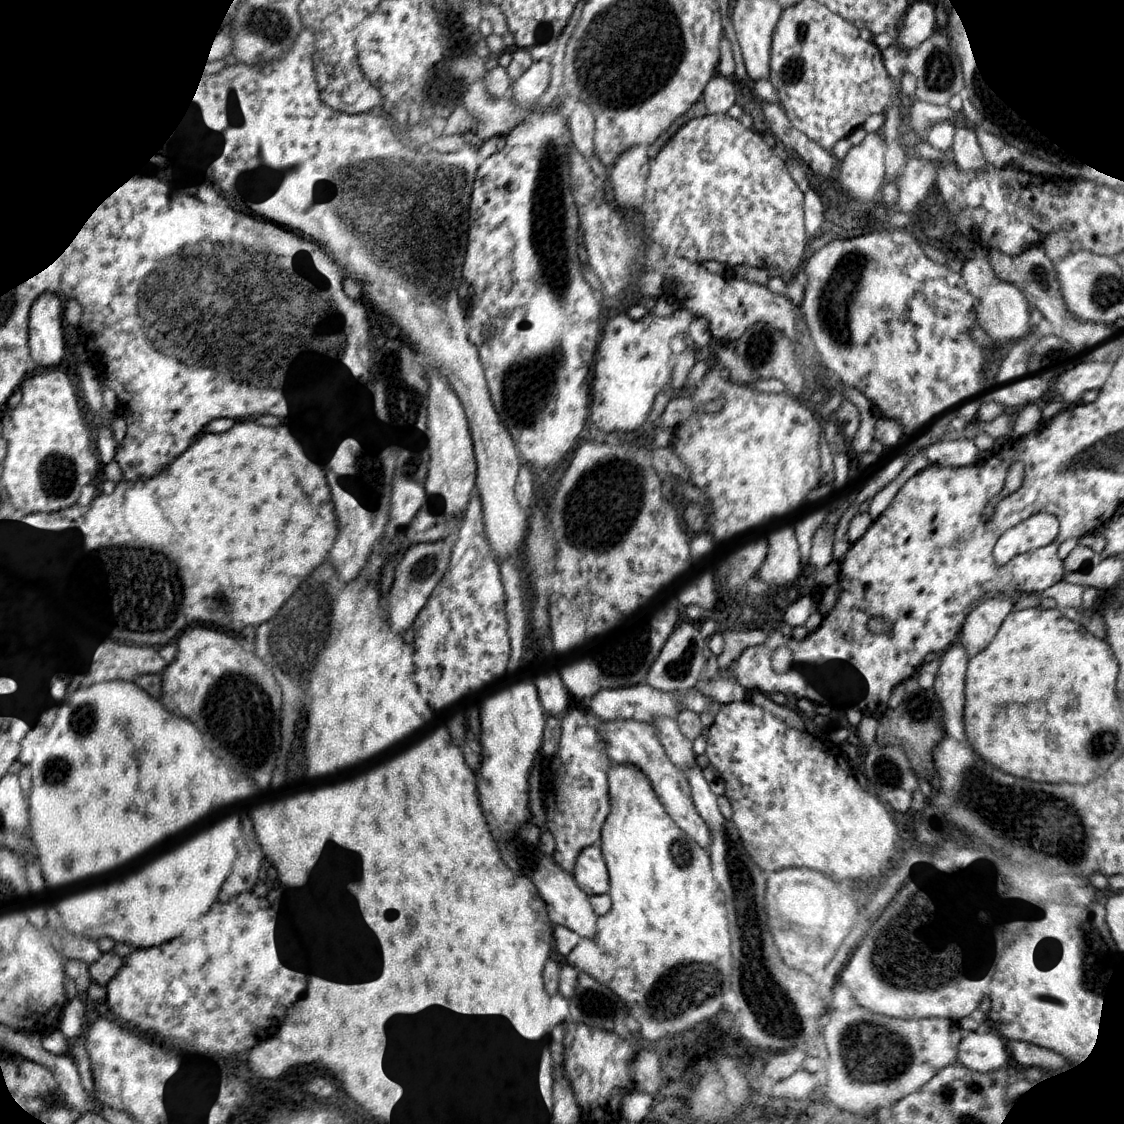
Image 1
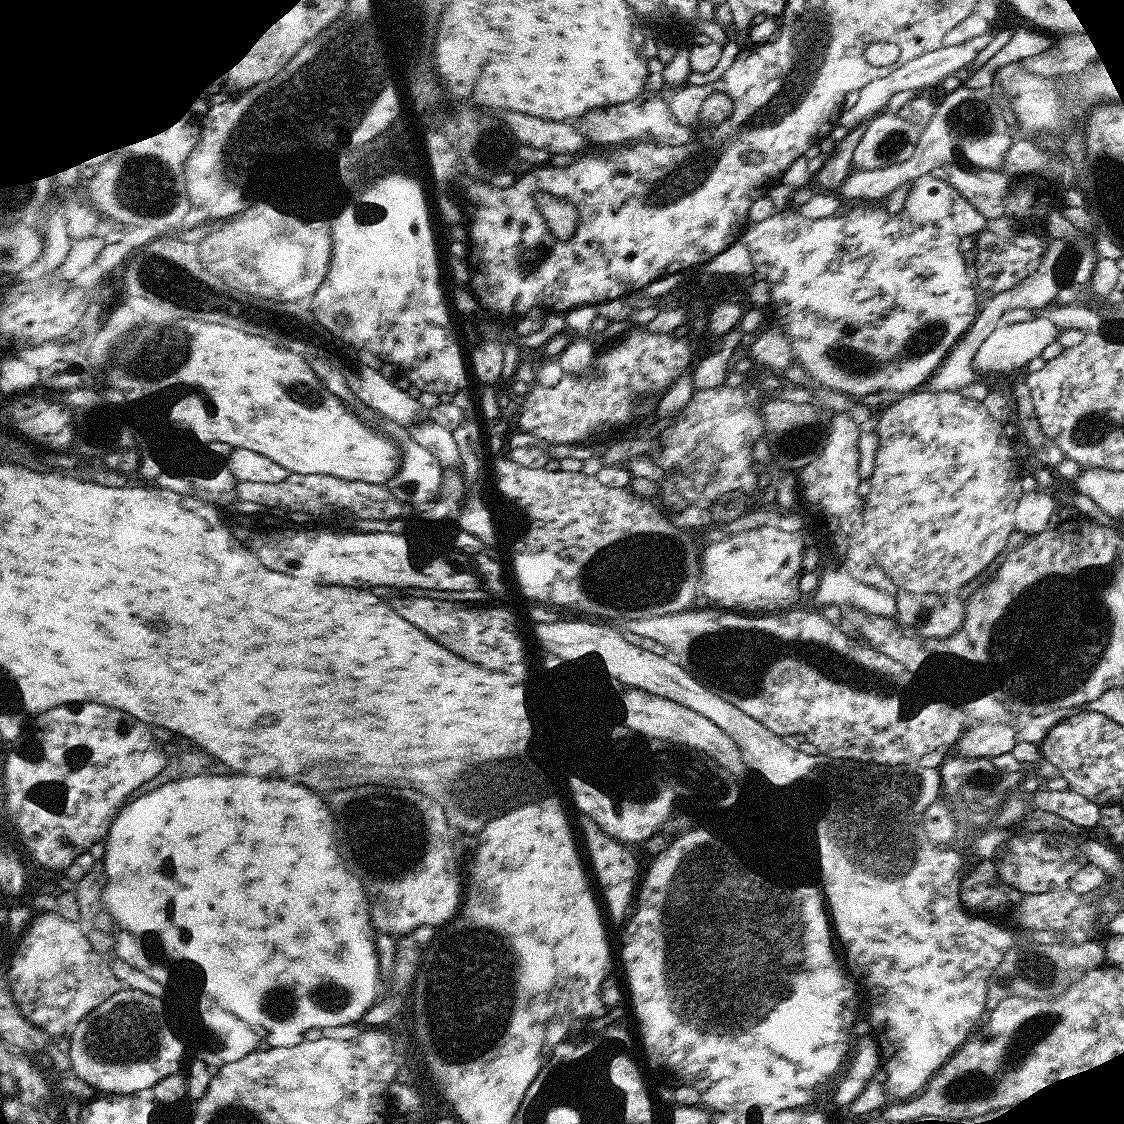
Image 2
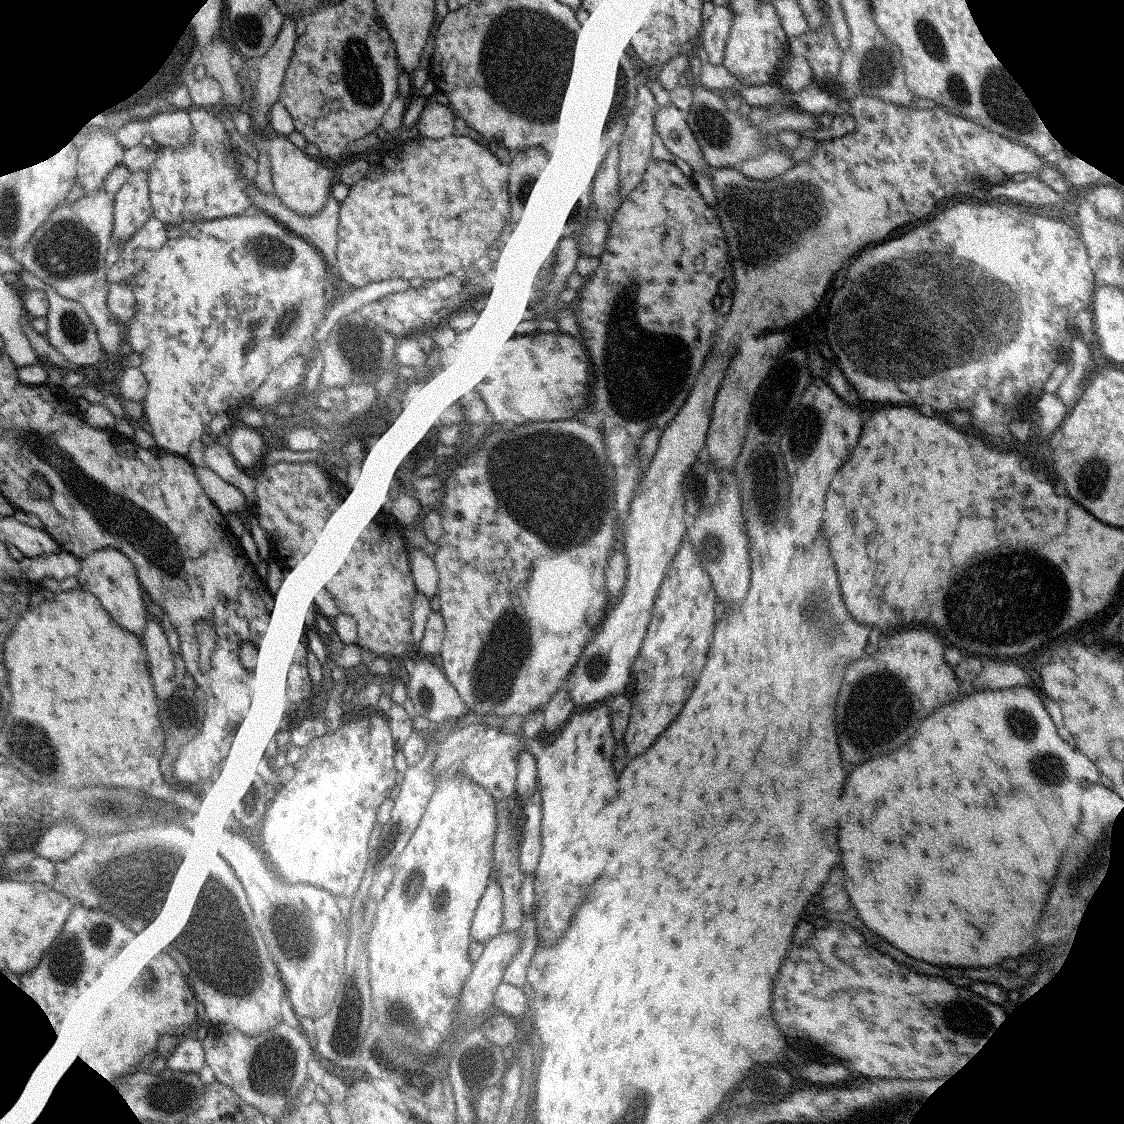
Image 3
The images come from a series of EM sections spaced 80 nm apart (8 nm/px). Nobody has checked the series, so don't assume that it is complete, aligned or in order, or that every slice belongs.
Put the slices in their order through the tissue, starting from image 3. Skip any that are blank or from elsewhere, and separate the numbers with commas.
3, 2, 1

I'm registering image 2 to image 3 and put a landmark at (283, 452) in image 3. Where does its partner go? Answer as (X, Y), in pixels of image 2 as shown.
(700, 362)

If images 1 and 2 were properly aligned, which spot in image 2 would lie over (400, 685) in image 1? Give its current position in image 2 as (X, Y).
(462, 679)

